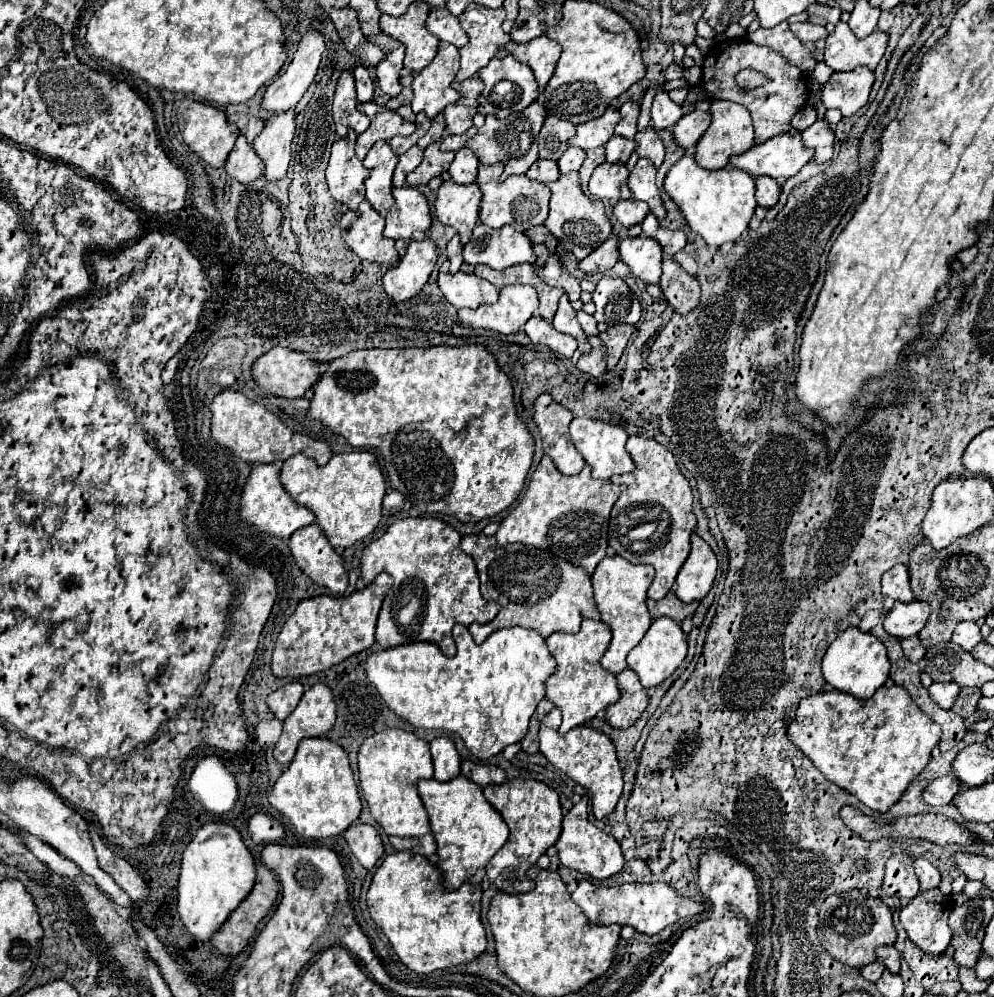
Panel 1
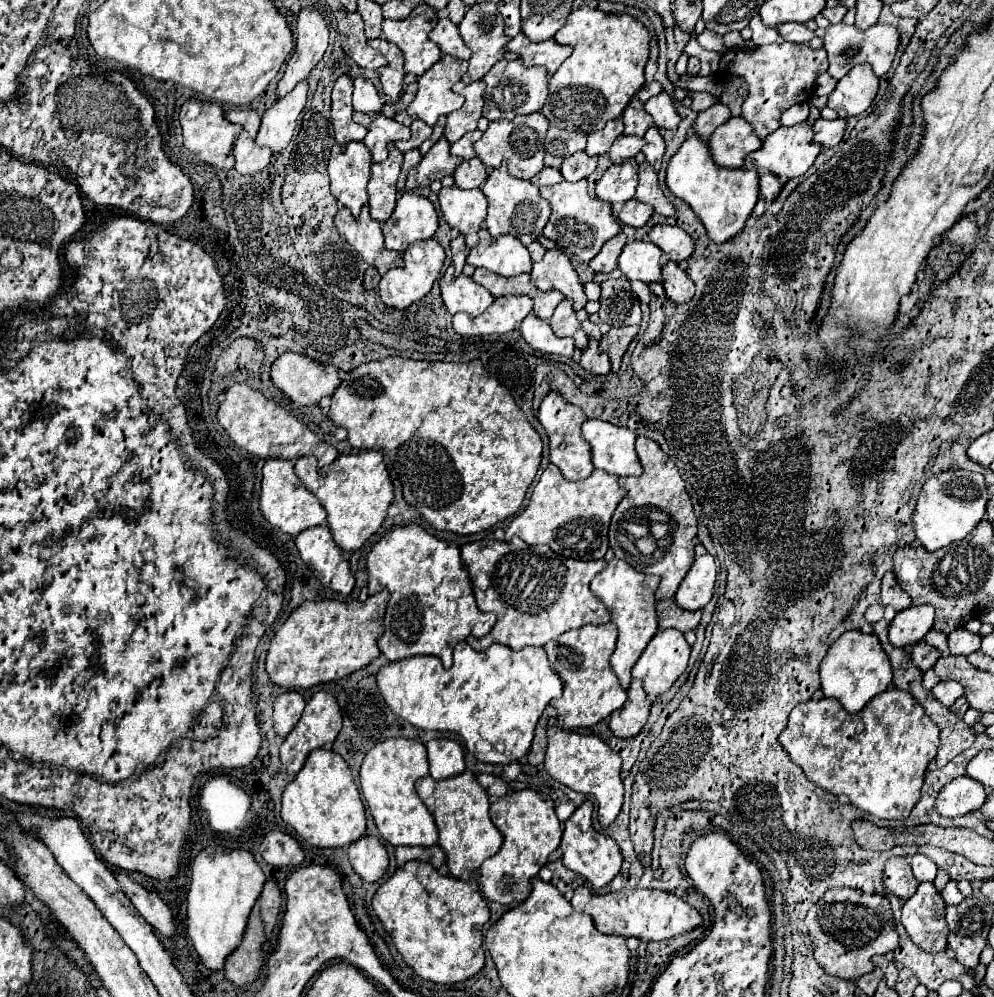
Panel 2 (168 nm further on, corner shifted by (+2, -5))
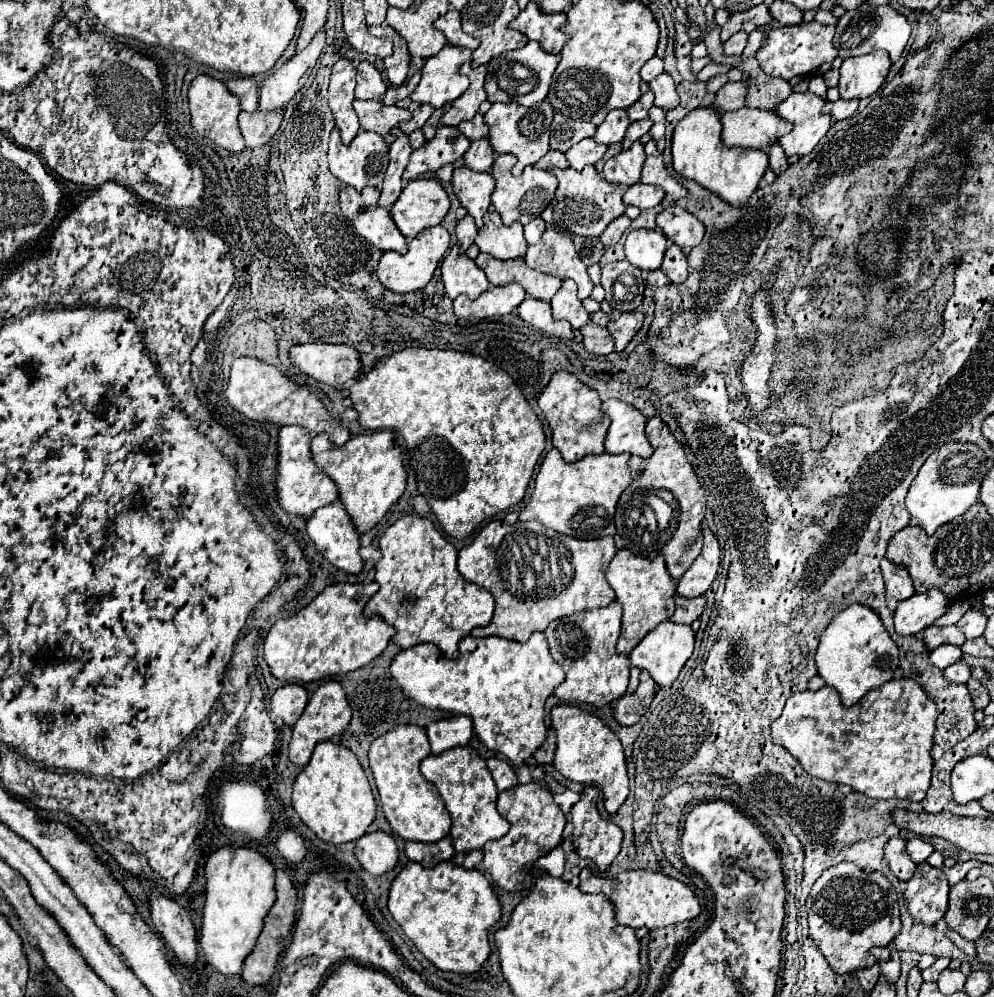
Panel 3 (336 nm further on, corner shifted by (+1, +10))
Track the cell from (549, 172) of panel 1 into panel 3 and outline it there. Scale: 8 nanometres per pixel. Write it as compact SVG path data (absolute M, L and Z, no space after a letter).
M548 151L538 163L534 163L538 169L546 169L546 171L550 171L550 169L554 169L554 167L570 167L568 165L568 161L566 161L566 157L564 157L564 153L560 153L560 151Z

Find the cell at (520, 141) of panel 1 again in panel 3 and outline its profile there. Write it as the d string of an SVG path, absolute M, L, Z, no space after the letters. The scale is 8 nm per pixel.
M540 101L532 107L524 107L520 103L494 103L492 109L484 115L486 125L490 127L490 135L488 141L492 145L492 149L496 153L514 153L518 157L518 163L514 165L514 175L522 173L524 167L534 165L540 157L544 157L550 147L548 147L548 139L550 139L550 123L554 117L554 109L548 101Z

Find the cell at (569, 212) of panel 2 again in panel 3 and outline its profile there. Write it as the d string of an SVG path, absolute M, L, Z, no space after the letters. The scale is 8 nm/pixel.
M592 165L584 167L582 171L576 171L572 167L552 169L552 173L558 179L558 189L552 203L544 209L542 219L554 225L556 229L584 237L600 237L600 233L608 227L608 223L626 211L626 205L622 203L624 187L604 181L602 175L598 175Z

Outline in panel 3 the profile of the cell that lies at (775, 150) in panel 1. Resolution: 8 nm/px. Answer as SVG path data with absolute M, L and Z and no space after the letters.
M806 91L792 93L778 105L778 117L792 123L792 131L776 141L784 149L786 157L808 155L826 135L832 125L832 119L822 113L824 103L824 99Z

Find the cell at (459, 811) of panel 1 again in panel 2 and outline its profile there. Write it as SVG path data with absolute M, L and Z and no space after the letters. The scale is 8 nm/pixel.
M461 772L459 776L447 780L431 780L431 776L419 778L417 794L423 804L433 814L439 828L439 846L447 854L447 868L453 876L461 876L461 872L475 872L489 856L495 856L503 844L503 836L489 818L489 796L483 792L483 786L477 782L475 774Z

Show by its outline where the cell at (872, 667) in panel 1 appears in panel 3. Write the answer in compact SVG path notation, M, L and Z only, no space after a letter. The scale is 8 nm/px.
M850 605L824 629L816 651L816 667L826 685L840 693L842 705L850 707L856 705L870 689L876 689L880 683L892 679L898 667L898 647L870 607Z

